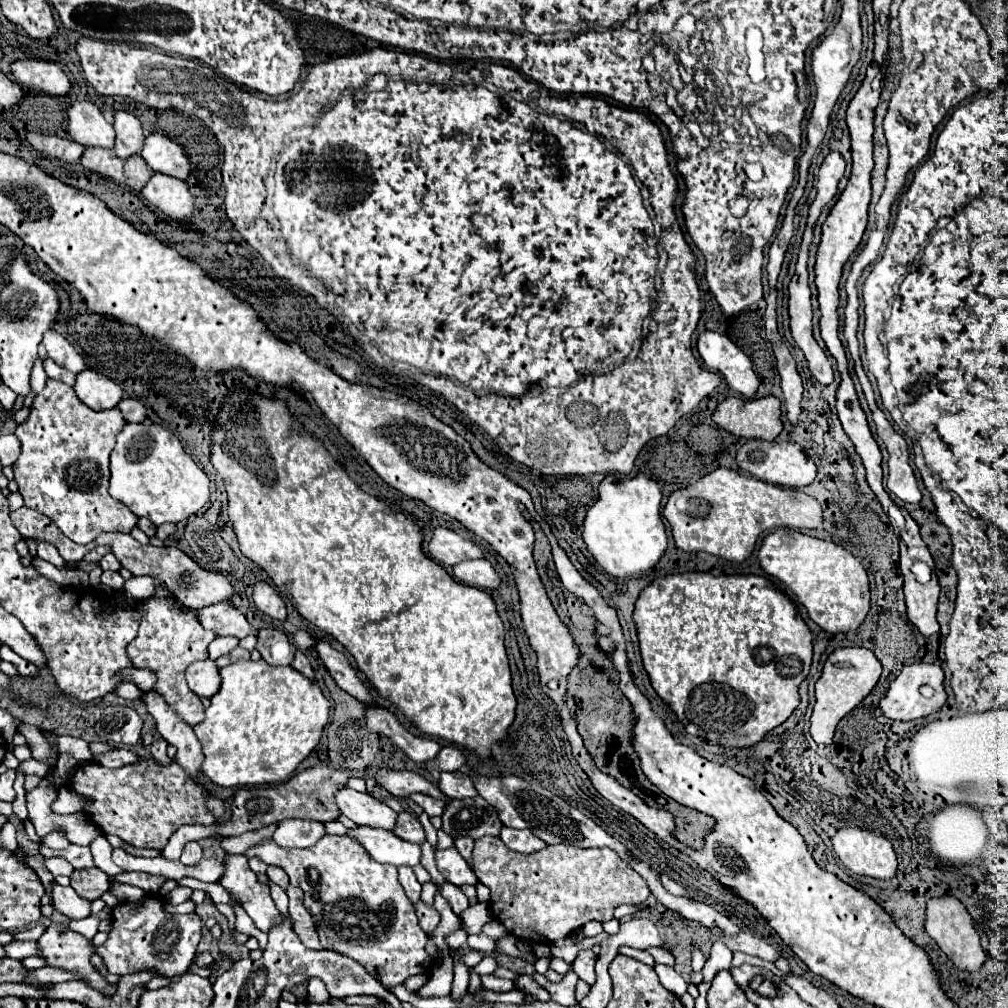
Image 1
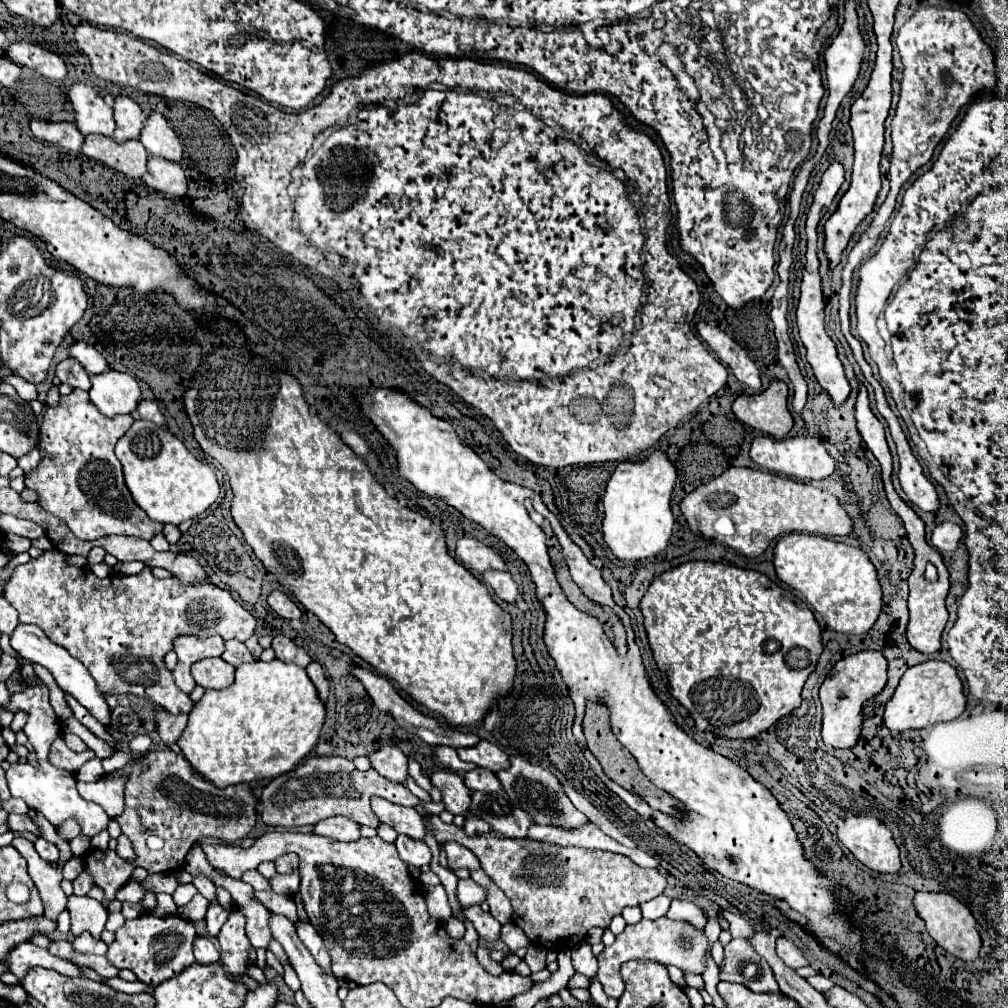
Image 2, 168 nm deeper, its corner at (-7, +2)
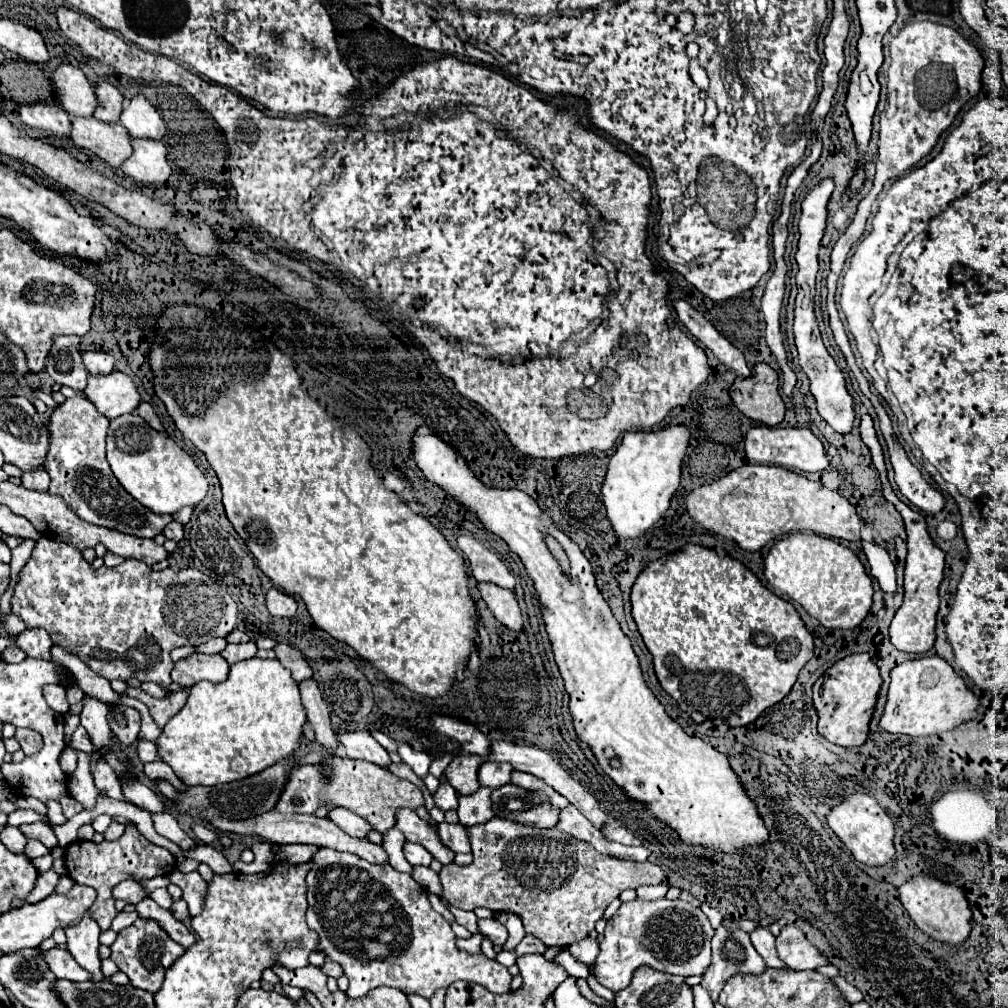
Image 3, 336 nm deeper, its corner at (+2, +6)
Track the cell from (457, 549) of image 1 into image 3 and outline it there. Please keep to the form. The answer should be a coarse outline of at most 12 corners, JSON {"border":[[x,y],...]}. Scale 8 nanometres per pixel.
{"border":[[473,536],[457,544],[477,582],[513,590],[515,578]]}

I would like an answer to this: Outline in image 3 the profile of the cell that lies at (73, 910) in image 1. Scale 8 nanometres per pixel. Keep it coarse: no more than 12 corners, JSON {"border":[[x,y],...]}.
{"border":[[89,910],[65,928],[67,950],[79,966],[103,980],[101,930]]}

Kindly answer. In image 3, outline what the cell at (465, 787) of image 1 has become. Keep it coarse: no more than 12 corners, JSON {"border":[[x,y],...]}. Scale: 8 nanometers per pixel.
{"border":[[483,762],[477,770],[481,786],[499,788],[509,782],[511,764]]}

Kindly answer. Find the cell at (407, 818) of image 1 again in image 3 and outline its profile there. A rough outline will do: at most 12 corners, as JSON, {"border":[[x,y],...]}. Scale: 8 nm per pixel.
{"border":[[505,818],[443,866],[461,910],[513,912],[545,946],[587,938],[663,870]]}

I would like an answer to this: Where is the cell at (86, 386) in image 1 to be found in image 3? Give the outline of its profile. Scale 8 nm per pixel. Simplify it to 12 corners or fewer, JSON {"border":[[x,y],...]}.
{"border":[[123,372],[89,376],[85,396],[107,418],[141,400]]}

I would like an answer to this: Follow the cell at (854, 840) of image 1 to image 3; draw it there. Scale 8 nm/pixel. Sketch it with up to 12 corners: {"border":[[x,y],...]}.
{"border":[[867,794],[835,806],[827,824],[861,864],[895,854],[893,820]]}

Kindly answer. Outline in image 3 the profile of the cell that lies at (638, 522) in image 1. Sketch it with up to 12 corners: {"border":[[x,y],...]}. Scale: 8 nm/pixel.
{"border":[[689,430],[627,432],[601,488],[619,540],[679,488]]}

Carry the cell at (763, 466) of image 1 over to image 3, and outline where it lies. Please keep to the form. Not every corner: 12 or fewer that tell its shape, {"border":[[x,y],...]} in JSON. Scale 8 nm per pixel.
{"border":[[753,426],[745,434],[751,462],[793,472],[829,466],[807,428]]}

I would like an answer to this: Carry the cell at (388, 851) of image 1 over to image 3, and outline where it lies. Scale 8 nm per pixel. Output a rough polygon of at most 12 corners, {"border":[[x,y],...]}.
{"border":[[405,842],[407,862],[429,866],[433,856],[419,844]]}

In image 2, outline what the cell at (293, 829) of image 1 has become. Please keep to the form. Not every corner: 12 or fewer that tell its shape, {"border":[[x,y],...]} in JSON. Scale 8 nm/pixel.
{"border":[[332,816],[314,826],[314,834],[354,842],[360,824],[346,816]]}

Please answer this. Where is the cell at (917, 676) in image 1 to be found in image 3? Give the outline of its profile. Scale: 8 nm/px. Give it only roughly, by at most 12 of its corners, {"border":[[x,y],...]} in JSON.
{"border":[[939,656],[891,670],[879,726],[929,736],[975,718],[977,696]]}

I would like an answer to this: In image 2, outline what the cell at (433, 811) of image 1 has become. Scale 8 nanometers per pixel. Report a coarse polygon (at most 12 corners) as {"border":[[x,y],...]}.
{"border":[[444,768],[432,774],[448,812],[466,814],[472,790],[462,774]]}

